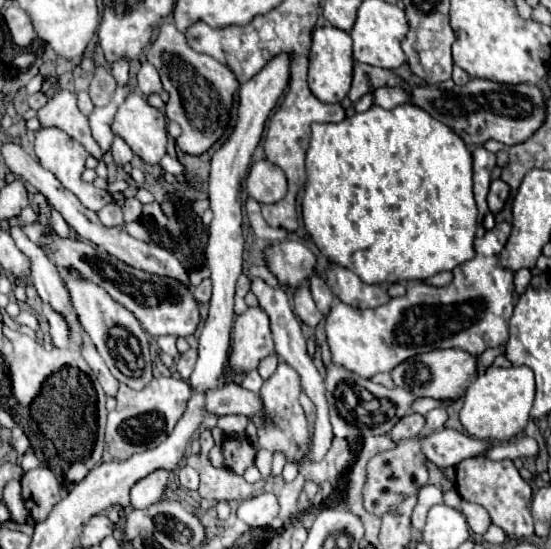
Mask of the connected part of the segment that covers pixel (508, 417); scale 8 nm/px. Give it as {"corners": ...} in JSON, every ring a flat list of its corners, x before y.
{"corners":[[489,367,477,377,473,387,463,397,459,419,463,427,477,439,491,439,495,443,507,441,521,433,529,421,529,411,535,397,535,379,529,367]]}

